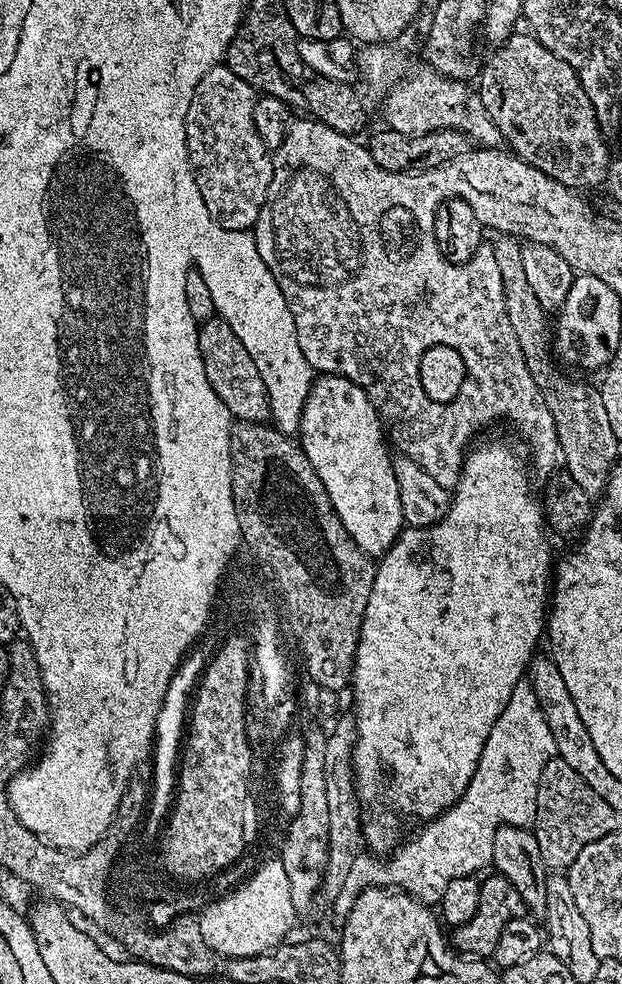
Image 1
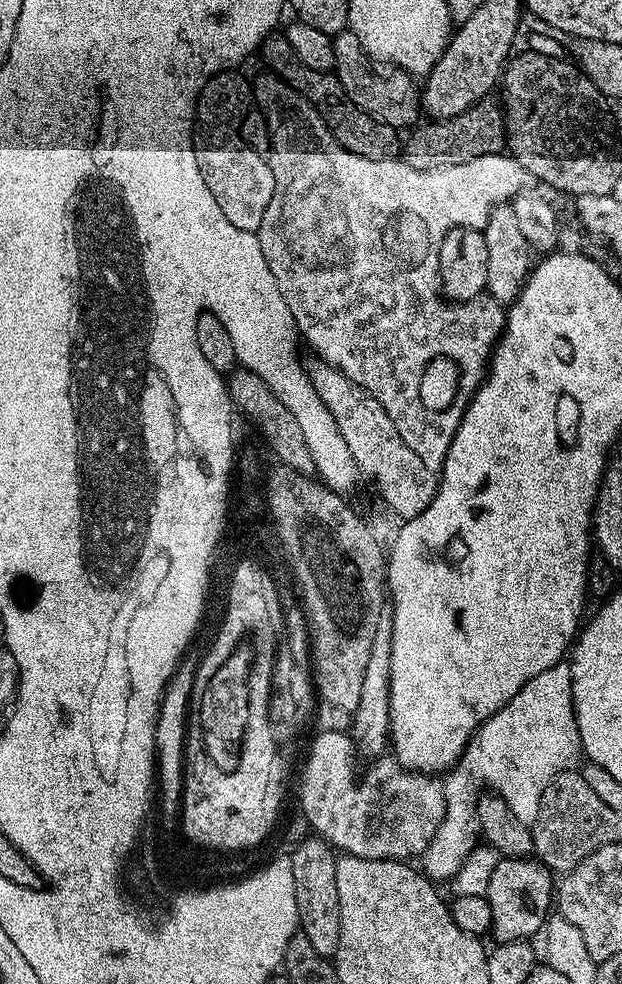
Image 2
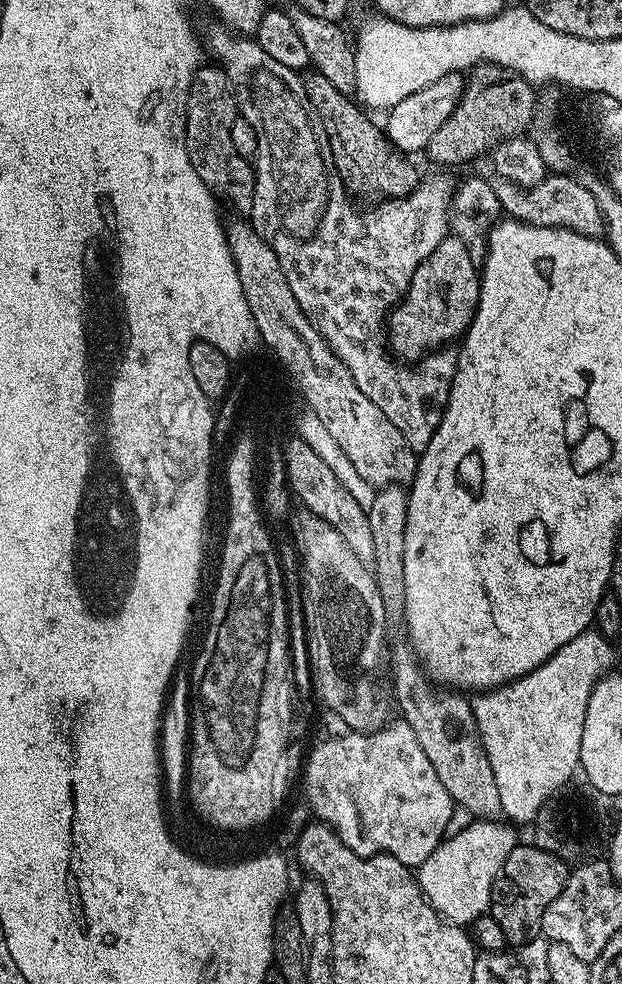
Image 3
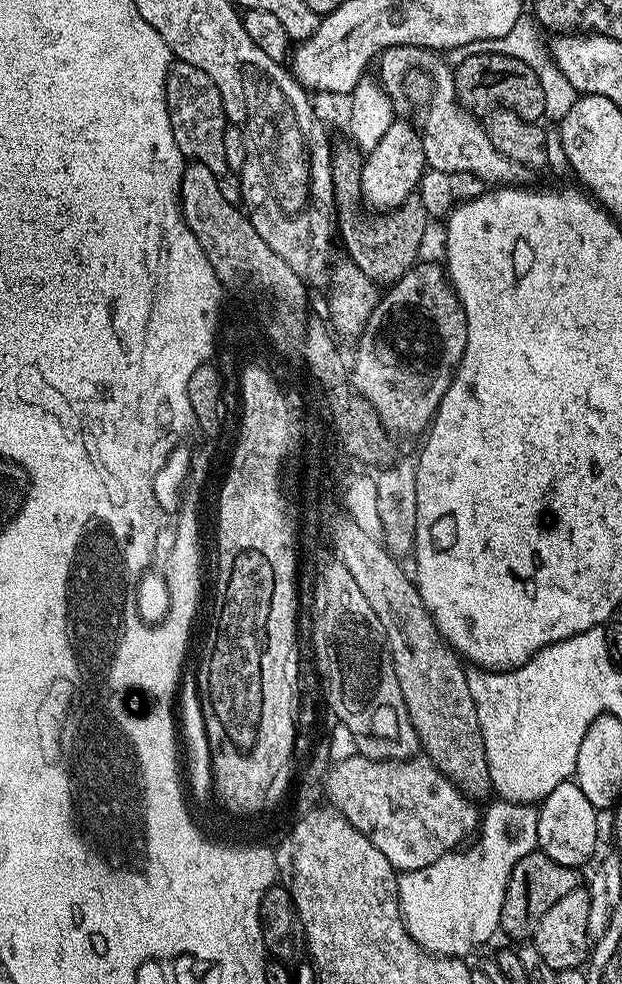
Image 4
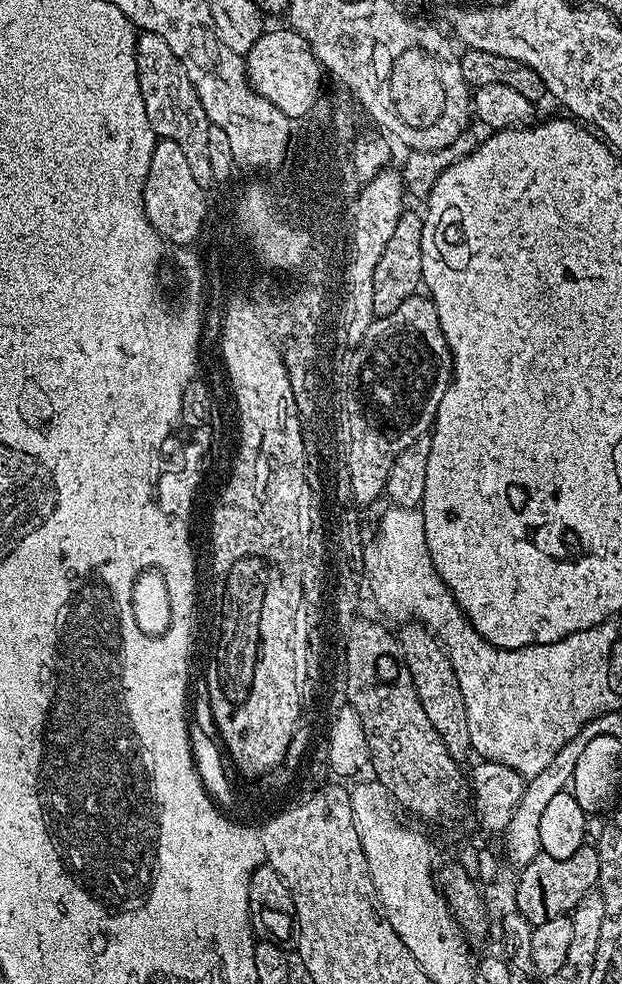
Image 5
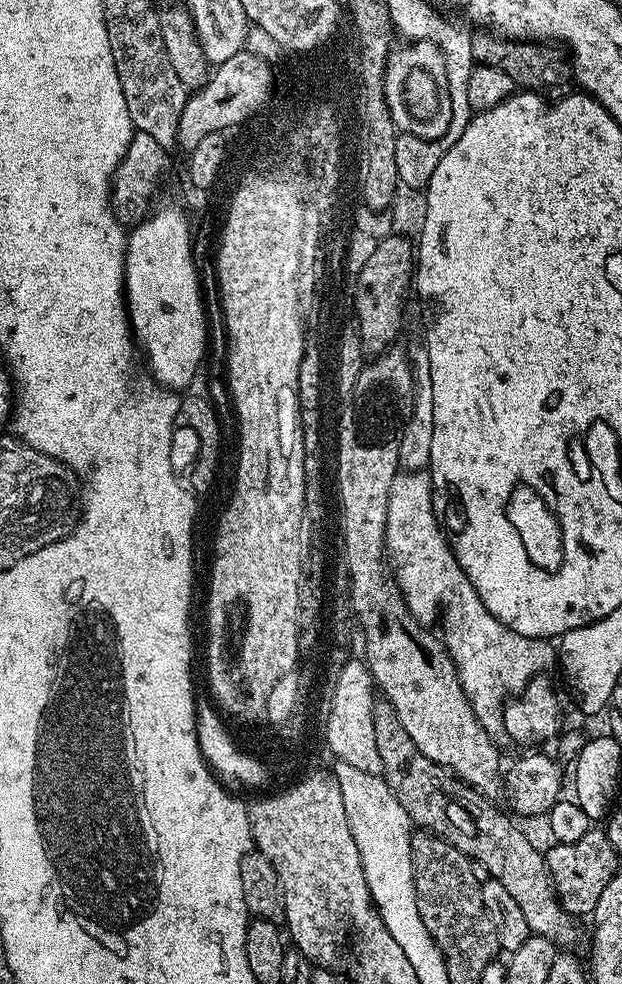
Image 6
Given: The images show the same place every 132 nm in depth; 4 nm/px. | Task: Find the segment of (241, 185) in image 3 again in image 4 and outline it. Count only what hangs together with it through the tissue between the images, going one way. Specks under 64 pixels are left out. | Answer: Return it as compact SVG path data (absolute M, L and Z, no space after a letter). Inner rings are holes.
M176 60L168 69L166 78L166 106L170 114L170 126L174 130L174 142L178 142L178 150L182 150L182 154L189 161L208 166L220 180L222 198L226 198L226 202L239 205L240 177L230 174L226 154L222 150L226 127L224 103L220 88L210 82L210 74L206 74L206 70L198 70L198 66L190 66L185 60Z

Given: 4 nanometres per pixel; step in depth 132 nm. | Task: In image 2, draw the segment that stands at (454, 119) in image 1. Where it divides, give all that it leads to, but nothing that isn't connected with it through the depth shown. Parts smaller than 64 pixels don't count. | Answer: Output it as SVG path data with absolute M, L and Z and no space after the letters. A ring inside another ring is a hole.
M351 30L339 32L334 37L332 45L336 63L334 75L336 81L342 86L342 90L346 90L351 103L379 123L389 124L390 127L397 130L407 129L417 123L416 115L421 115L422 112L422 92L417 81L409 73L399 70L384 71L388 73L375 72L372 69L373 57L369 56L362 42L358 42L355 32Z

